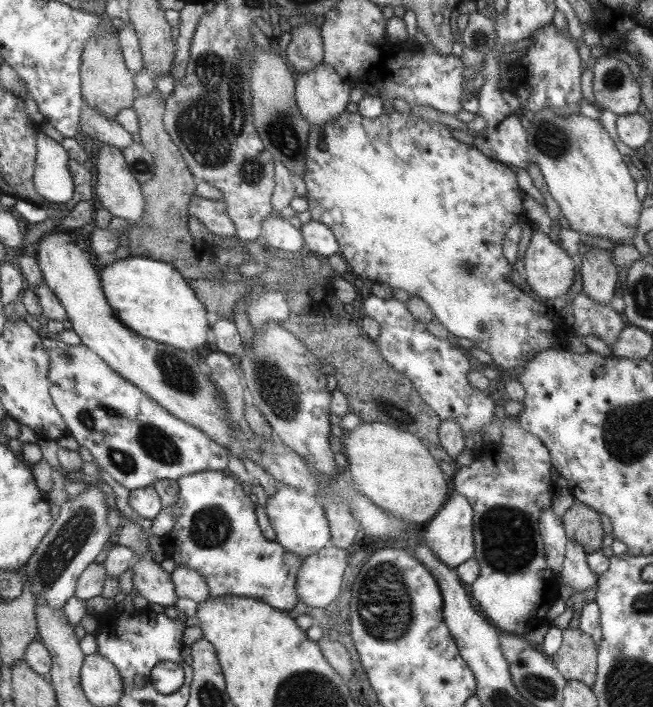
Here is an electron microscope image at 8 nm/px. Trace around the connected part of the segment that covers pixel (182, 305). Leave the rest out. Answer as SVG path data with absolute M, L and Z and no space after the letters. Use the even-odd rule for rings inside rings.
M128 256L118 261L112 259L101 271L112 310L136 334L184 350L197 350L206 344L213 318L170 263Z

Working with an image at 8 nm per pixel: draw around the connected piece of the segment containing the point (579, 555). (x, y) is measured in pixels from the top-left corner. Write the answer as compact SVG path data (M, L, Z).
M568 542L566 560L564 561L561 582L571 586L574 592L592 590L594 585L598 586L598 575L592 572L587 563L587 552L578 542Z

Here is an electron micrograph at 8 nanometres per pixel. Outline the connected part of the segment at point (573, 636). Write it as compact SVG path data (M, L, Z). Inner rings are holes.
M570 627L563 630L563 643L552 661L565 679L578 680L594 686L598 676L598 644L583 630Z

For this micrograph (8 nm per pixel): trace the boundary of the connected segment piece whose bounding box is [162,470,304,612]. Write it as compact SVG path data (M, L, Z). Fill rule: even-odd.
M208 470L181 477L177 484L180 490L179 500L168 510L176 524L162 538L165 554L174 560L175 566L186 566L200 572L206 578L211 596L247 596L264 601L279 610L290 612L292 609L299 609L300 594L296 590L296 577L304 562L297 554L282 548L278 542L268 541L262 536L256 520L256 506L234 482L234 478L226 476L224 472Z

